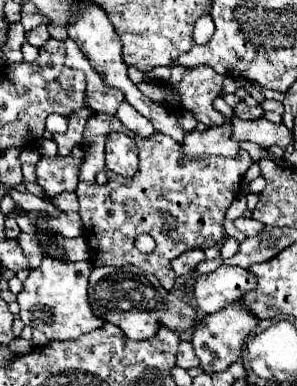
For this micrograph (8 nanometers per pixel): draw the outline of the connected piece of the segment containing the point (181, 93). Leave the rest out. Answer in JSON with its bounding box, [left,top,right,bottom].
[137,65,225,125]

